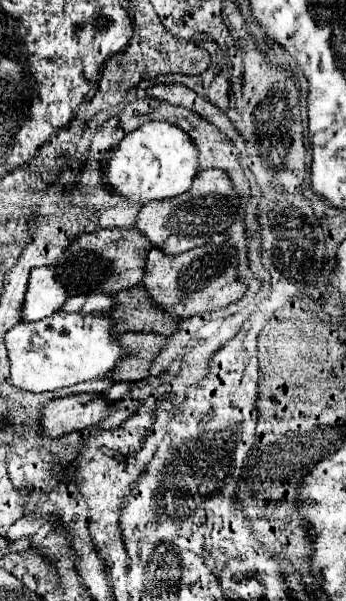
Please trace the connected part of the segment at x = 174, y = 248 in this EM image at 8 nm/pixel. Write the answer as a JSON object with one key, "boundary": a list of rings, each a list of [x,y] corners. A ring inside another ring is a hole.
{"boundary":[[[201,170],[193,180],[193,186],[177,196],[163,202],[149,202],[145,204],[135,220],[135,230],[143,234],[155,248],[165,254],[181,254],[203,246],[213,234],[225,232],[239,216],[235,214],[235,190],[229,182],[227,174],[221,170]]]}

